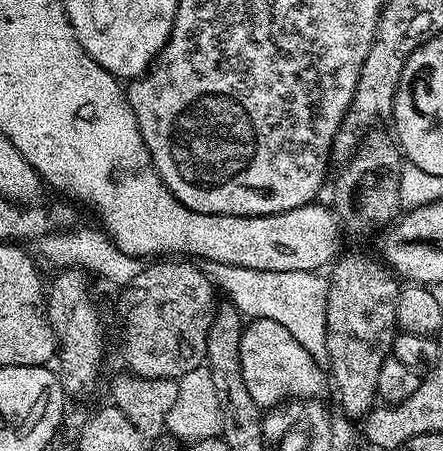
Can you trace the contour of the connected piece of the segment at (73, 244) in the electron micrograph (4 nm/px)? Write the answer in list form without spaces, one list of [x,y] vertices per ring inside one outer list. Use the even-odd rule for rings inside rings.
[[[79,227],[71,230],[47,233],[25,242],[24,248],[31,255],[41,270],[58,271],[64,268],[82,268],[94,272],[98,276],[120,287],[127,286],[141,271],[142,263],[139,258],[126,255],[109,239],[108,234],[101,228]]]

